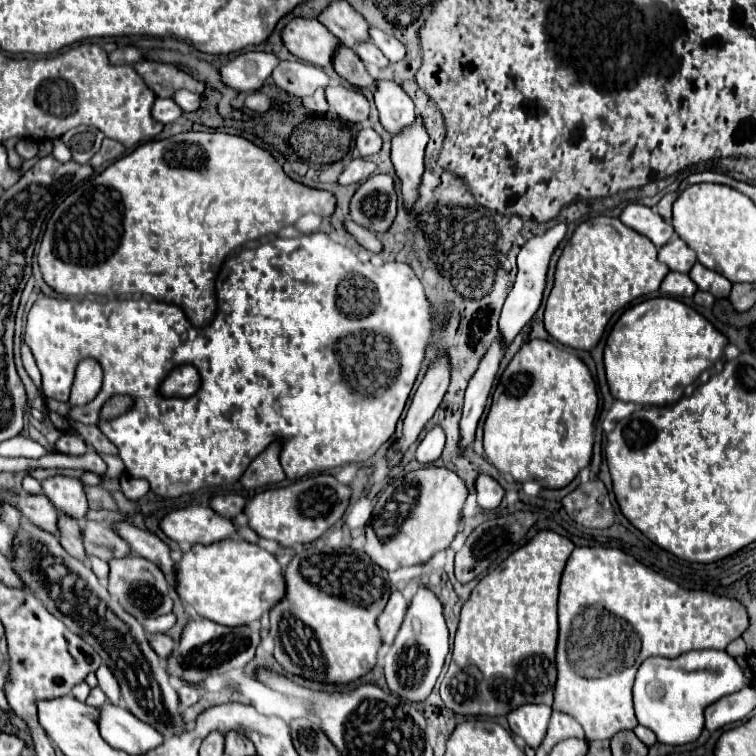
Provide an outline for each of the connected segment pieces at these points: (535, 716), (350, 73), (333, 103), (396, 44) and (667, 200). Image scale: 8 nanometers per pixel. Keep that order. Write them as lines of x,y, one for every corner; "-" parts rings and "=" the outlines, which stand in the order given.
525,704
525,706
517,708
517,710
513,710
507,716
507,720
509,720
509,726
511,726
513,734
521,736
527,742
527,746
537,750
539,744
543,742
545,732
547,732
549,716
551,716
549,706
=
341,46
337,52
335,52
335,60
333,60
333,68
335,68
335,72
341,76
341,78
345,78
349,84
353,84
355,88
369,88
369,90
375,90
375,80
369,76
369,72
367,72
367,68
363,66
363,62
359,60
359,56
353,52
353,50
349,50
349,48
345,48
345,46
=
335,86
325,88
325,94
331,114
337,114
339,118
355,124
369,118
369,100
359,90
347,86
=
371,28
371,42
391,60
391,62
399,62
405,58
405,46
391,34
385,34
377,28
=
669,192
669,194
665,194
665,196
659,200
659,204
655,206
655,210
663,216
663,220
665,220
665,222
671,222
671,206
673,206
675,198
677,198
677,194

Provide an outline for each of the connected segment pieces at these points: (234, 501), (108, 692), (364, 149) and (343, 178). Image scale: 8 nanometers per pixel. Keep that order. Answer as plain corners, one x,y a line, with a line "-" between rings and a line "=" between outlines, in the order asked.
227,494
227,496
215,496
211,500
211,508
227,518
235,518
239,514
243,514
245,508
245,498
239,494
=
101,664
95,674
97,674
97,680
99,680
99,688
105,692
105,696
107,696
113,704
117,704
117,702
119,702
119,684
117,684
115,676
111,674
111,670
109,670
105,664
=
367,128
367,130
361,130
357,134
357,140
355,140
355,148
361,156
371,156
371,154
377,154
381,150
381,138
379,134
373,130
373,128
=
363,158
351,160
349,166
343,170
343,174
339,176
339,184
353,184
353,182
363,182
367,180
373,172
375,172
375,164

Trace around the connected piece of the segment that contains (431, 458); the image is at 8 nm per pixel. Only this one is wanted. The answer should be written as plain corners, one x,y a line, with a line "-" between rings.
437,424
437,426
433,426
431,430
427,430
425,438
421,440
421,444
419,444
419,448
417,448
415,458
417,458
421,464
431,464
431,462
435,462
435,460
441,456
443,446
445,446
445,432
443,432
443,428
439,428
439,424

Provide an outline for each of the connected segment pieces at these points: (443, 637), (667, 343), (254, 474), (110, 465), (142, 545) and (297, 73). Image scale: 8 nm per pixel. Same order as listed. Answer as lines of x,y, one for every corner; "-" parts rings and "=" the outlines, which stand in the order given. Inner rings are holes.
419,586
417,594
411,600
411,606
407,610
407,616
403,620
403,626
391,646
391,650
385,656
385,680
393,694
407,702
423,702
431,694
435,680
441,674
441,668
445,664
445,656
449,652
449,630
443,618
443,606
435,598
435,594
429,588
=
651,298
639,304
633,304
623,312
623,316
615,322
607,336
605,344
605,372
611,394
623,402
635,404
655,404
669,406
683,396
683,390
695,382
695,378
713,366
727,346
727,336
723,336
705,316
701,316
691,306
675,300
675,298
=
273,442
265,452
261,452
261,456
257,456
249,468
243,472
241,476
241,484
251,490
251,488
259,488
259,486
267,486
267,484
277,484
285,480
285,472
279,464
279,442
=
101,456
103,460
105,460
105,464
107,464
107,476
109,478
121,478
123,476
123,472
125,472
125,466
123,466
123,462
121,462
121,458
119,456
=
119,522
115,526
115,530
117,530
119,536
123,536
123,540
127,540
127,544
133,548
135,554
139,554
141,558
147,558
153,564
157,564
163,570
171,588
175,590
175,562
171,560
169,546
159,536
143,532
141,528
135,528
127,522
=
303,60
279,62
271,78
279,88
283,88
287,94
293,94
297,98
311,96
317,88
325,88
329,82
323,68

